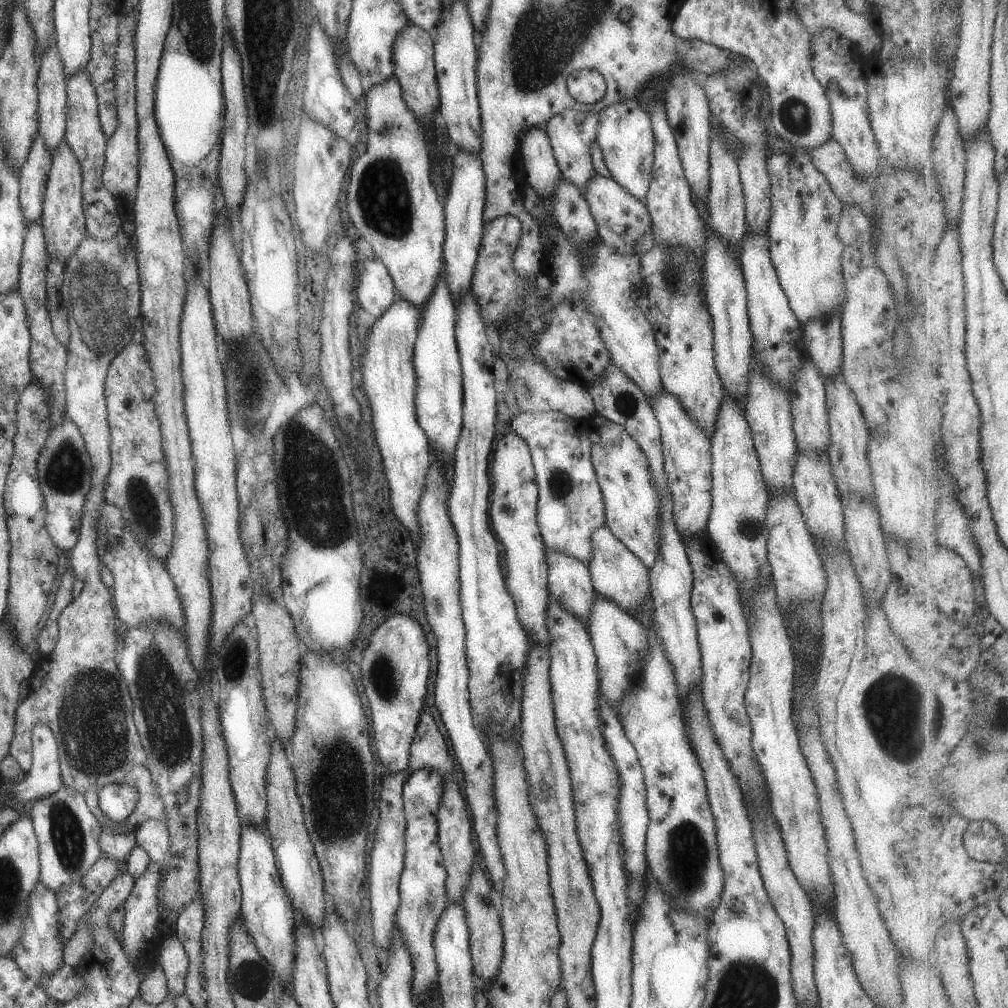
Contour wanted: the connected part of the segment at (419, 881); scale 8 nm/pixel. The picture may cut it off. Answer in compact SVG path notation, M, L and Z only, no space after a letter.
M425 768L408 774L402 787L401 797L406 825L404 866L398 885L398 906L394 922L412 955L412 996L413 1000L418 1003L419 995L422 995L431 985L437 985L437 970L434 966L431 936L447 896L445 891L446 871L442 864L437 837L436 813L441 797L441 782L438 775Z

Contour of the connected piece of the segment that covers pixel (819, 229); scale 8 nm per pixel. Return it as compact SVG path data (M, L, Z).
M803 150L773 154L766 159L766 168L770 181L770 214L766 225L768 252L789 309L801 325L821 314L840 312L844 302L844 285L840 274L842 245L837 239L836 227L842 203L833 195L827 180L813 167L810 157Z

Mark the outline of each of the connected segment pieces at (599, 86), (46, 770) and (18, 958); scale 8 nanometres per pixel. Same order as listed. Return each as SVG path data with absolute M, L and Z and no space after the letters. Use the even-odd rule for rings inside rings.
M573 72L567 76L567 92L578 103L590 105L603 98L605 81L597 72Z
M37 722L33 726L33 764L18 781L1 792L2 806L21 800L39 800L55 794L62 783L58 746L53 733L45 724Z
M39 881L33 886L28 902L29 916L25 918L25 934L21 936L17 946L13 946L10 958L36 983L41 980L41 976L55 972L63 964L63 946L61 946L61 938L59 938L59 924L57 924L59 912L57 912L55 893L51 892L49 888L45 888Z

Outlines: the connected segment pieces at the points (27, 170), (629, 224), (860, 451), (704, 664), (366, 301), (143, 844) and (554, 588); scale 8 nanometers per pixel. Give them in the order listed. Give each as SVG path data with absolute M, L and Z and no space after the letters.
M36 132L28 151L28 158L18 170L21 214L24 214L26 227L31 222L40 221L45 180L50 164L50 150L39 132Z
M594 173L582 188L582 196L587 202L589 213L596 225L598 238L612 250L622 254L630 254L634 241L651 227L650 217L643 201L630 196L621 186L617 185L611 177L603 177Z
M839 373L825 377L824 406L828 425L828 446L826 454L832 471L839 496L847 496L849 493L857 493L862 497L872 500L873 486L871 483L870 467L866 460L866 443L869 431L865 425L860 405L855 399L854 393L847 387L843 376Z
M706 532L699 537L692 535L682 539L681 536L681 540L692 572L690 612L700 651L702 678L699 686L712 733L736 775L746 810L758 807L763 799L768 804L768 790L750 748L750 726L742 704L752 652L738 583Z
M367 258L355 286L359 308L377 319L394 302L396 295L387 268L377 258Z
M144 820L134 831L135 844L142 848L153 864L161 869L169 858L169 835L167 827L159 820Z
M545 550L549 594L561 607L576 615L586 625L594 594L586 564L565 552Z

